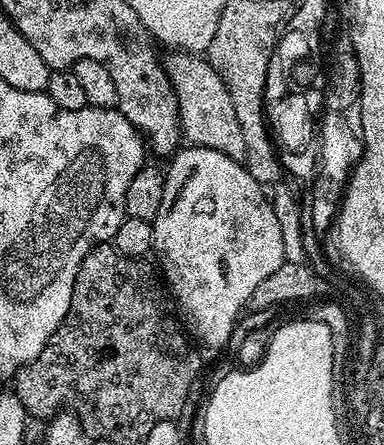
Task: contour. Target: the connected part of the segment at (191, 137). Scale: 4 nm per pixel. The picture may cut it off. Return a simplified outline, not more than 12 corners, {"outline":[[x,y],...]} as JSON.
{"outline":[[179,49],[166,66],[191,146],[243,162],[230,93],[207,58]]}

